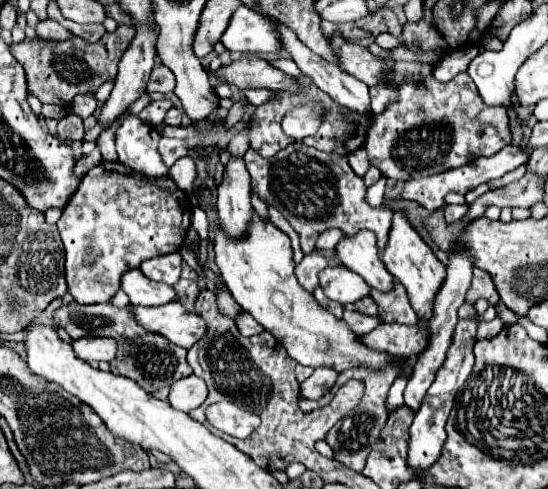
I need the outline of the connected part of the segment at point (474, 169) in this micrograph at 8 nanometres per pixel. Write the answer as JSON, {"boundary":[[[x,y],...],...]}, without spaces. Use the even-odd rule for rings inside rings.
{"boundary":[[[507,145],[507,147],[503,147],[497,155],[479,157],[479,159],[475,159],[473,163],[463,165],[463,167],[457,167],[457,169],[453,169],[453,171],[445,171],[445,173],[441,173],[441,175],[431,175],[431,177],[421,177],[421,179],[411,179],[411,181],[405,183],[405,187],[403,187],[403,191],[397,195],[397,199],[415,201],[415,203],[419,203],[419,205],[425,207],[425,209],[435,211],[435,209],[439,209],[439,207],[445,205],[443,199],[445,199],[447,193],[455,191],[455,193],[463,193],[463,195],[465,195],[467,191],[475,189],[477,185],[487,183],[487,181],[493,181],[493,179],[499,179],[499,177],[503,177],[505,173],[517,169],[517,167],[523,165],[527,159],[529,159],[529,155],[527,155],[525,151],[521,151],[521,149],[513,151],[513,147]]]}

